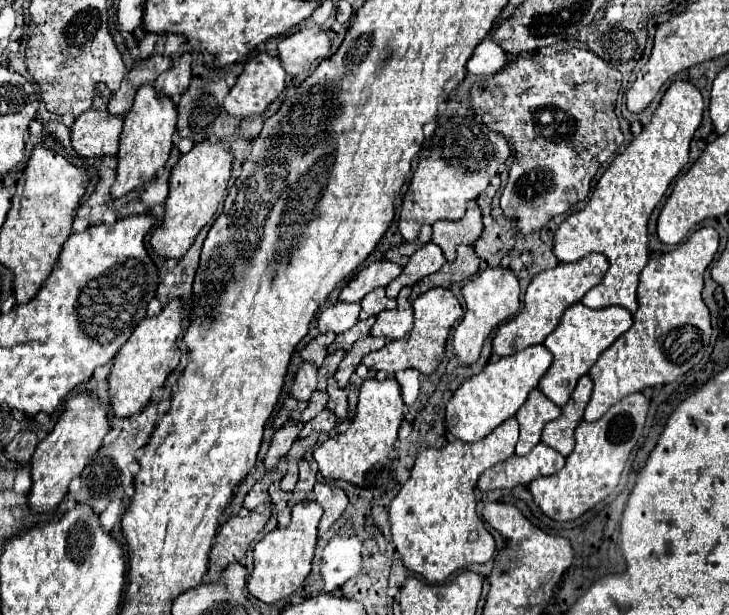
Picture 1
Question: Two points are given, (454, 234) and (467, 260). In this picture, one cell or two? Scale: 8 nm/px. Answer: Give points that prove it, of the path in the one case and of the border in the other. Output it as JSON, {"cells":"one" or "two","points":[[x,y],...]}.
{"cells":"two","points":[[446,262],[455,261],[457,256],[456,250],[459,245],[465,244],[468,246],[473,246]]}

